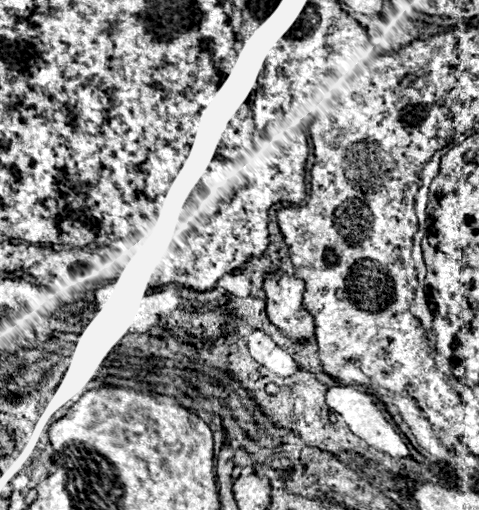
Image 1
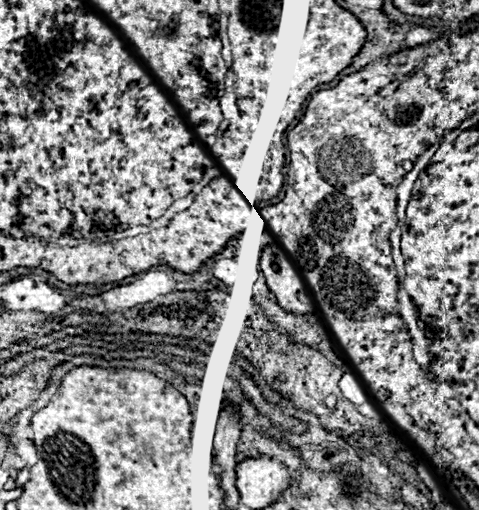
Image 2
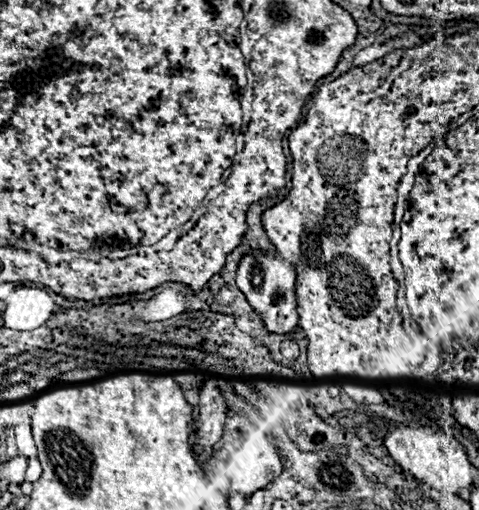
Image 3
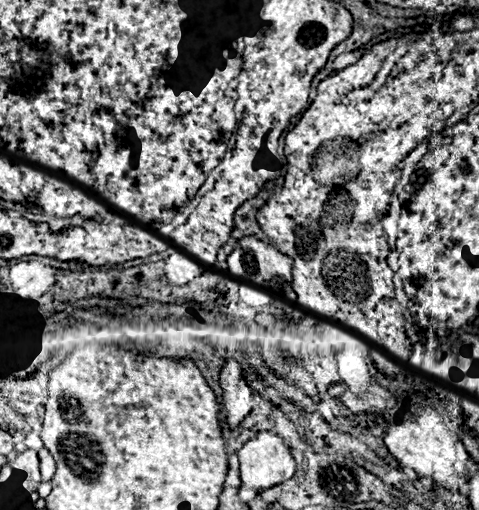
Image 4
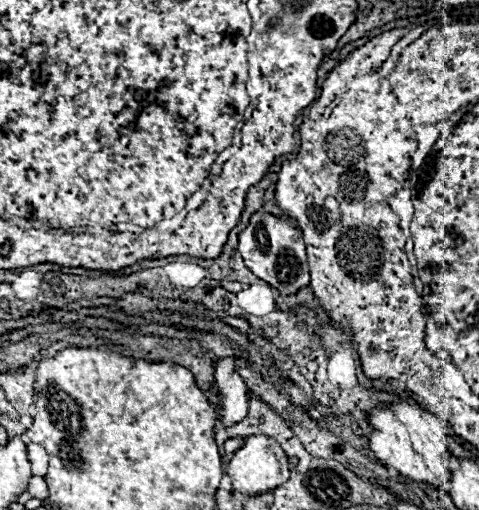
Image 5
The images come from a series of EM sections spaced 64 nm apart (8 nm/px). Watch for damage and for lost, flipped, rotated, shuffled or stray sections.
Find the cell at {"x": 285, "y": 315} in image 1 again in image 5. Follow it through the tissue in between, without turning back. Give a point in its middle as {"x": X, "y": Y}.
{"x": 273, "y": 250}

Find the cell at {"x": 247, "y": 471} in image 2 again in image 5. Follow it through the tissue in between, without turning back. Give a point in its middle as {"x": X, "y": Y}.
{"x": 260, "y": 466}

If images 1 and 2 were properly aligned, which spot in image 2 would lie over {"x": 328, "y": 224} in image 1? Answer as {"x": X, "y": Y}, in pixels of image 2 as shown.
{"x": 302, "y": 226}

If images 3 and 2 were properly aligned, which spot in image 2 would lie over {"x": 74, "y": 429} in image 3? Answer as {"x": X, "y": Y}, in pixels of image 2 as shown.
{"x": 74, "y": 430}

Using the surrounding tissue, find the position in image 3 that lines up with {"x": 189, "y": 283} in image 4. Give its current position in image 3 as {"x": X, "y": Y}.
{"x": 183, "y": 311}

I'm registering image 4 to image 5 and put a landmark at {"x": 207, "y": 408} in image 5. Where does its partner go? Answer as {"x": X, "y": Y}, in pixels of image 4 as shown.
{"x": 218, "y": 395}

